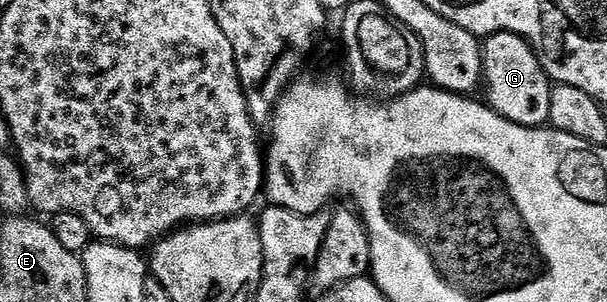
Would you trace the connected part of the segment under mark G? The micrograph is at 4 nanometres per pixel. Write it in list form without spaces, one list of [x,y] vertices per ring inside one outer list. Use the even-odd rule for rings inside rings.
[[[490,34],[483,42],[483,91],[487,104],[499,116],[520,126],[541,128],[551,112],[551,80],[537,54],[518,34]]]

